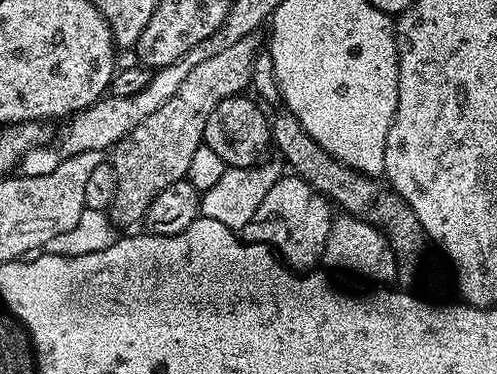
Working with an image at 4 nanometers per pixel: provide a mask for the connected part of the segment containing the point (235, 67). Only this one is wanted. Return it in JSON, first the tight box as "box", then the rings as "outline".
{"box":[110,33,262,227],"outline":[[[259,33],[242,36],[238,44],[230,44],[230,48],[210,56],[210,60],[196,64],[178,92],[174,92],[158,112],[146,116],[134,132],[116,143],[110,161],[114,172],[118,172],[118,196],[114,196],[110,217],[117,227],[143,223],[154,196],[158,196],[162,188],[170,188],[170,184],[188,178],[194,152],[204,141],[204,129],[214,108],[228,97],[243,95],[253,85],[252,69],[256,55],[262,50],[260,37]]]}

